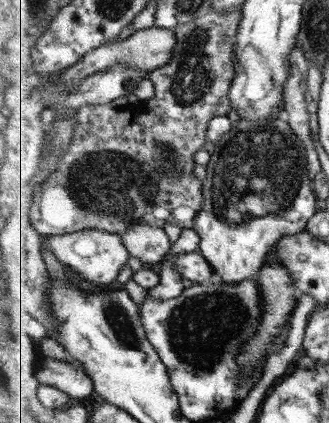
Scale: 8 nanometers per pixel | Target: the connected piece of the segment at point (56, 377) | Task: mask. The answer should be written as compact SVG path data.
M48 358L45 368L38 371L42 385L58 387L74 400L92 394L94 383L87 374L85 367L77 359L67 358L67 361Z

